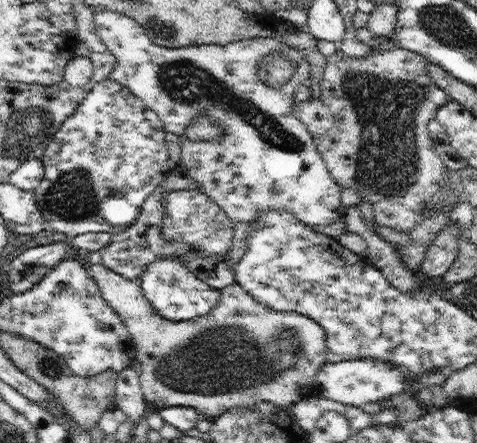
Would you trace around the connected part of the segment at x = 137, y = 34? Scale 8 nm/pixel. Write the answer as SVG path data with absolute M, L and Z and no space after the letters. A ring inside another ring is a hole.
M102 11L95 14L94 24L96 25L97 35L100 40L107 46L107 49L116 57L115 67L110 73L110 78L117 83L122 84L131 90L132 95L138 99L144 101L148 108L151 108L160 117L164 130L173 132L176 136L179 136L181 145L181 159L179 162L179 171L190 178L194 178L196 182L202 187L202 192L206 193L218 206L231 218L233 222L255 222L255 220L261 220L261 214L268 212L269 210L275 210L276 212L282 212L287 210L291 212L300 222L306 225L314 226L326 226L327 224L334 224L334 222L344 220L346 216L347 206L340 201L340 192L343 189L332 178L330 171L327 169L326 163L323 161L322 155L318 152L316 143L312 138L312 135L308 132L306 124L302 122L295 114L293 109L293 97L296 95L299 86L305 84L310 78L310 63L305 59L303 54L281 42L280 40L273 39L272 36L259 36L256 39L246 40L234 40L230 44L202 44L198 46L186 46L186 48L166 48L158 46L155 42L149 39L149 36L145 33L136 20L132 17L120 14L114 11ZM280 52L287 57L287 59L296 64L295 73L292 75L286 85L281 89L272 89L272 87L266 84L261 78L257 68L260 68L261 60L264 57L272 56L274 53ZM199 114L207 114L211 120L217 122L221 130L223 130L222 136L218 140L212 141L193 141L185 135L187 126L192 122L192 119Z

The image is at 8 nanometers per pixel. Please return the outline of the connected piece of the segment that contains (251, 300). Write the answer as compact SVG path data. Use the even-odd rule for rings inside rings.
M87 263L86 268L89 270L91 277L96 281L98 288L100 289L100 296L102 300L116 315L120 316L120 320L124 322L124 326L128 328L128 334L130 334L130 340L133 342L135 348L135 360L140 364L139 381L141 389L146 399L147 404L155 408L156 410L164 409L172 406L180 407L192 407L199 413L205 414L210 418L223 415L224 412L230 411L231 408L236 407L253 407L258 403L272 403L279 407L290 407L297 403L300 399L310 397L312 394L318 393L318 386L315 383L315 376L324 368L324 364L328 360L327 339L325 331L320 324L317 324L312 318L302 314L300 312L278 312L270 308L266 308L256 302L255 298L248 295L244 289L238 284L234 283L226 288L220 290L220 302L210 313L202 316L196 316L196 319L170 321L162 318L162 316L156 314L152 309L152 306L148 303L142 287L138 282L131 281L130 279L120 276L117 272L106 268L103 264L91 264Z

